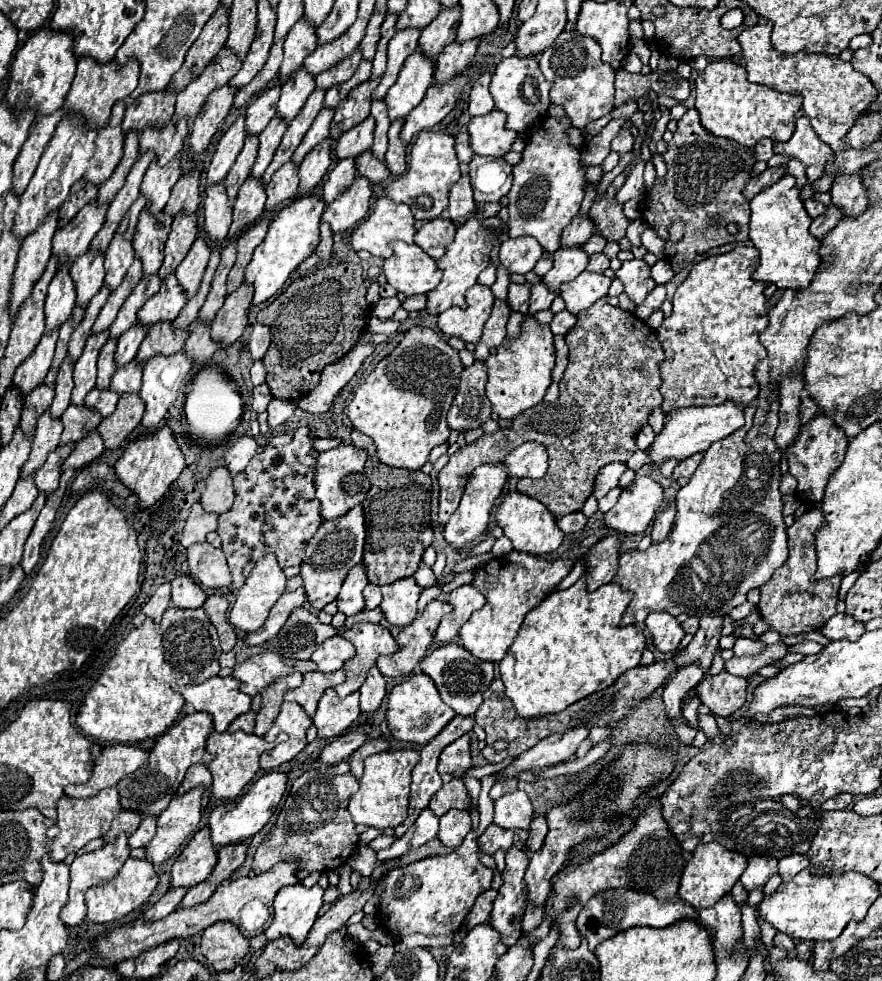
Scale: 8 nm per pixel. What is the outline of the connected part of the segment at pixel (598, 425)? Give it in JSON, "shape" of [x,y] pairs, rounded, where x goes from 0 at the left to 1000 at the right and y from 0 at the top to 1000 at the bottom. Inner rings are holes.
{"shape":[[[689,305],[676,307],[669,315],[653,321],[655,327],[651,335],[642,339],[642,352],[646,356],[644,362],[644,376],[639,378],[639,384],[635,388],[635,405],[630,411],[612,411],[603,417],[596,417],[580,429],[580,437],[567,437],[560,443],[549,443],[535,454],[528,454],[526,458],[519,458],[508,474],[497,482],[499,492],[499,519],[497,519],[497,531],[499,535],[508,533],[508,527],[519,519],[522,507],[526,503],[526,494],[535,480],[544,474],[553,472],[569,472],[578,460],[583,460],[594,450],[610,450],[621,458],[624,464],[624,478],[617,488],[592,488],[587,492],[587,501],[596,503],[610,511],[615,511],[621,521],[628,527],[658,521],[662,511],[673,501],[673,490],[678,480],[689,474],[692,470],[712,470],[721,460],[721,443],[735,431],[737,421],[751,413],[748,403],[748,370],[753,368],[751,352],[744,344],[744,337],[723,325],[719,319],[705,317],[701,313],[694,313]]]}

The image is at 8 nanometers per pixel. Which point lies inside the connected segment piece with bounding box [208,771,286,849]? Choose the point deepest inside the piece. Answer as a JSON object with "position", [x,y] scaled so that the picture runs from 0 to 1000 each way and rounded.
{"position":[272,836]}

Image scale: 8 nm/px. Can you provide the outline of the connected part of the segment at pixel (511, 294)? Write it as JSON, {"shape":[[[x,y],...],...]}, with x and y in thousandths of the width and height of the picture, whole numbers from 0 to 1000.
{"shape":[[[578,288],[578,293],[576,293],[576,311],[583,317],[599,319],[599,307],[601,307],[601,295],[596,291]]]}

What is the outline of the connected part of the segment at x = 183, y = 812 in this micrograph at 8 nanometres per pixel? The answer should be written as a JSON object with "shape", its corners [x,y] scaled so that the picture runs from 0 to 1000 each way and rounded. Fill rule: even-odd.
{"shape":[[[220,802],[206,812],[195,812],[193,821],[179,833],[175,855],[166,863],[168,878],[184,880],[195,874],[213,853],[224,845],[229,833],[229,810],[234,802]]]}

